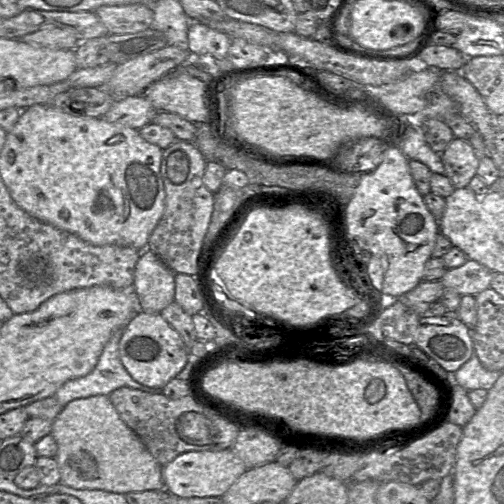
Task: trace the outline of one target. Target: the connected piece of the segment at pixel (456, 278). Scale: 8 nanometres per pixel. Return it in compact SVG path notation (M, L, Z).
M467 259L466 262L453 269L446 269L440 280L445 288L454 289L460 295L476 296L480 292L491 288L490 284L496 274L494 270Z

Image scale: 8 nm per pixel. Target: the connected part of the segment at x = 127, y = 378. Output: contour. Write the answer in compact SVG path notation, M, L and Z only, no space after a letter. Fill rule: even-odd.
M117 330L106 343L95 368L87 375L64 383L52 396L64 408L75 399L97 395L109 396L114 390L128 387L148 390L135 381L123 366L119 356L119 341L124 330Z

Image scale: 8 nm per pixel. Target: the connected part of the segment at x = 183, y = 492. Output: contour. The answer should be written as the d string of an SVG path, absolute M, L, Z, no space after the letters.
M189 451L178 455L162 467L165 490L182 498L222 497L230 486L247 470L243 461L232 451Z

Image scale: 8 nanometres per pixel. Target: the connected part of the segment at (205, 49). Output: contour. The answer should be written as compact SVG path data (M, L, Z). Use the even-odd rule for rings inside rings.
M191 21L188 29L187 49L192 57L211 55L222 60L229 54L231 37L225 32L216 30L205 22Z

